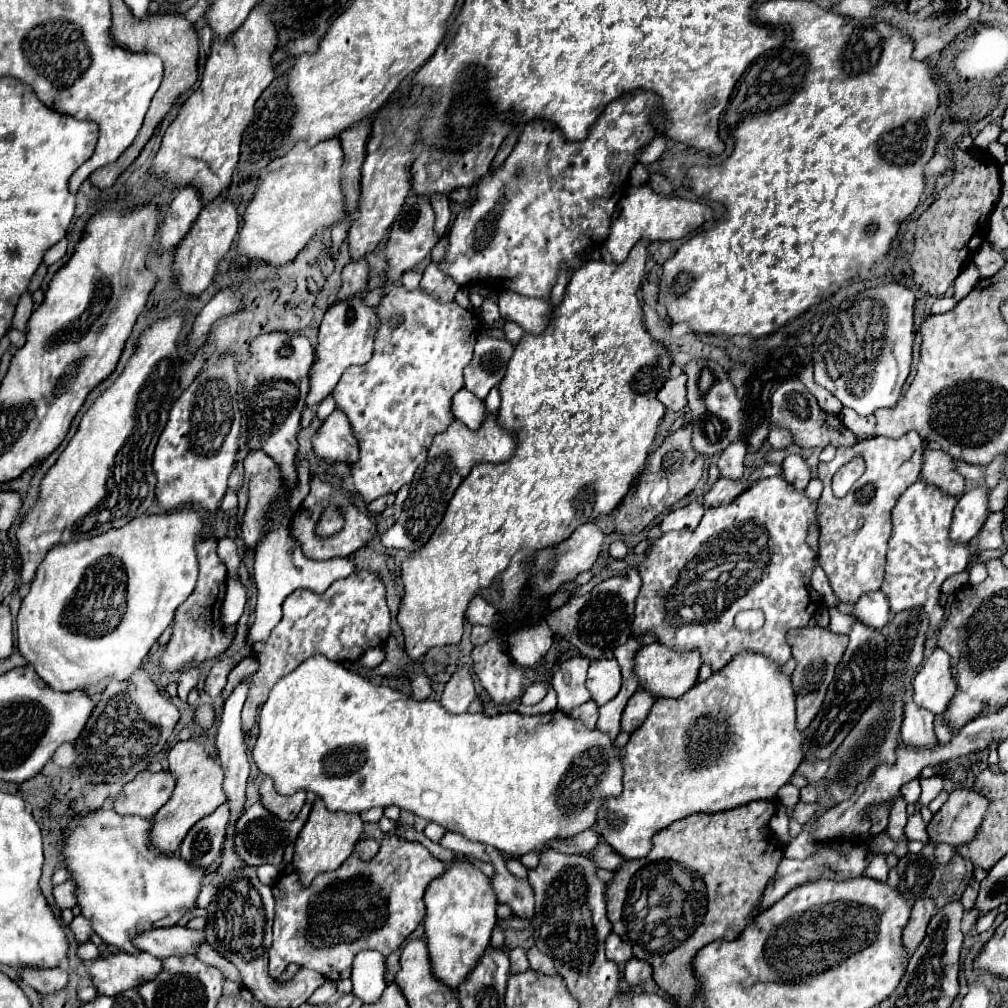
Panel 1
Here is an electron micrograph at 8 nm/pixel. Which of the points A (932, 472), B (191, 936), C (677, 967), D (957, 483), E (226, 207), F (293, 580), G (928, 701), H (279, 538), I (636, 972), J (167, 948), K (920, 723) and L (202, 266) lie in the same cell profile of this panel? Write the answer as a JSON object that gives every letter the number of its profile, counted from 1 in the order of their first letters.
{"A":1,"B":2,"C":3,"D":1,"E":4,"F":5,"G":6,"H":5,"I":7,"J":2,"K":8,"L":4}

